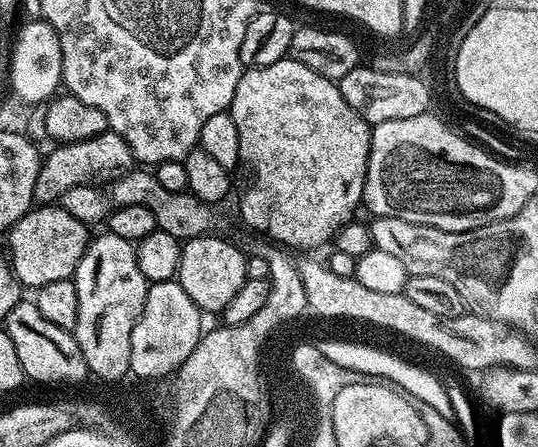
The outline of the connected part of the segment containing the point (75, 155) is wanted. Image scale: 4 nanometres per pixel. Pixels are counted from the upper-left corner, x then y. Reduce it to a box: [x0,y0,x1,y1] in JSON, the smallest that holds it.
[33,130,134,205]

